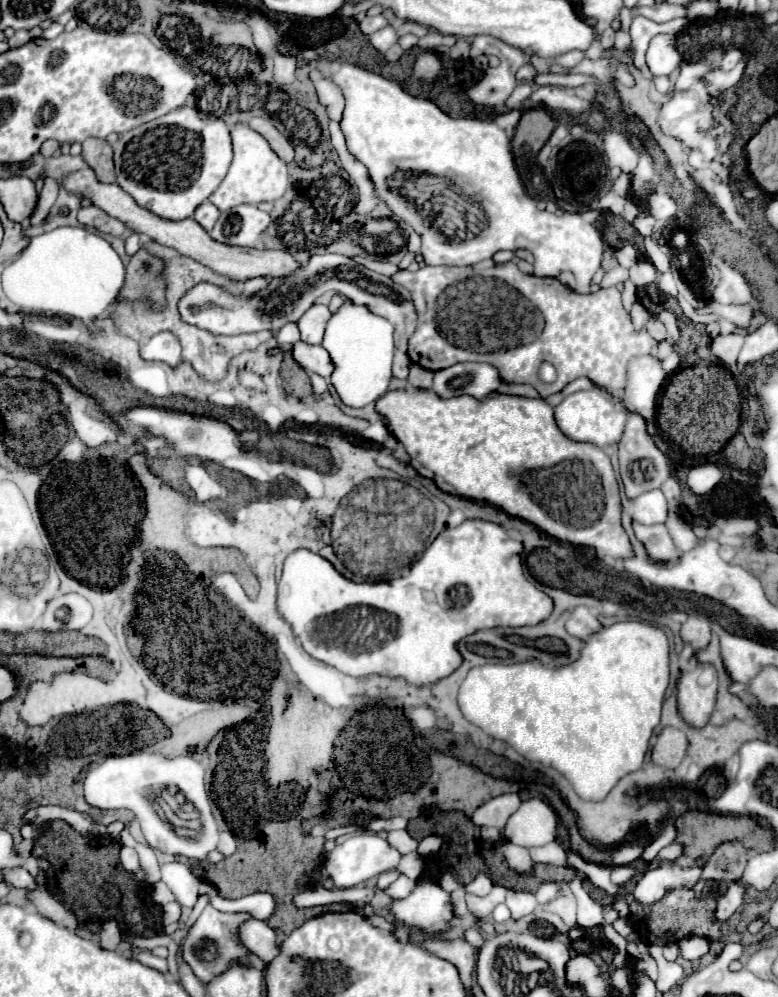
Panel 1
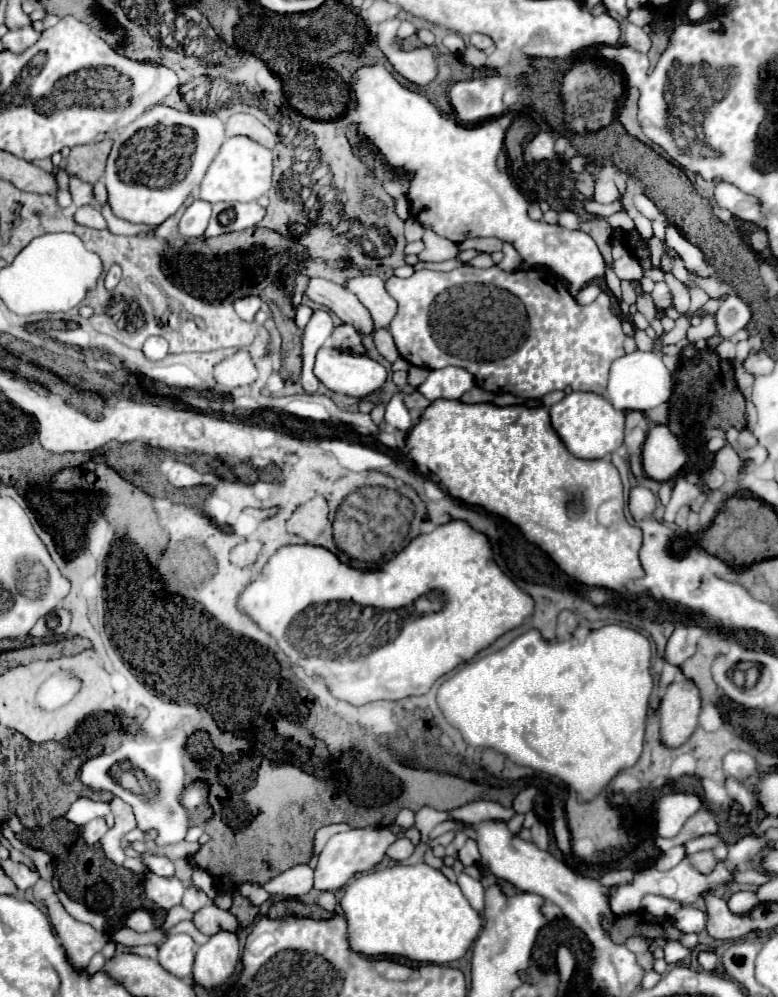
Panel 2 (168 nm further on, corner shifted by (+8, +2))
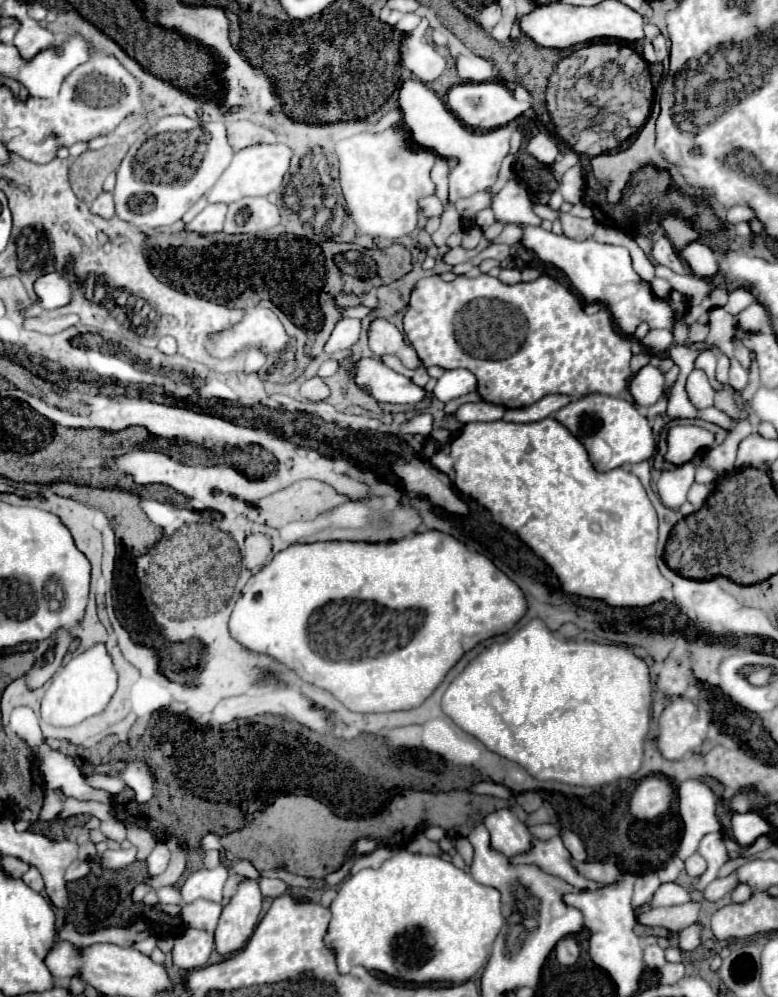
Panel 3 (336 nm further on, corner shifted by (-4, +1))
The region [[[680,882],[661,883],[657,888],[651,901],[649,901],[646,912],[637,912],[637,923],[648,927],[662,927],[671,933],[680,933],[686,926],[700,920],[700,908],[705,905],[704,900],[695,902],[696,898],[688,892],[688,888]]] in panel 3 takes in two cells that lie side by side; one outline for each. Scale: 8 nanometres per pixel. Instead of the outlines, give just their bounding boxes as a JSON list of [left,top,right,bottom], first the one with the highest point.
[[647,881,693,906],[637,898,705,933]]

